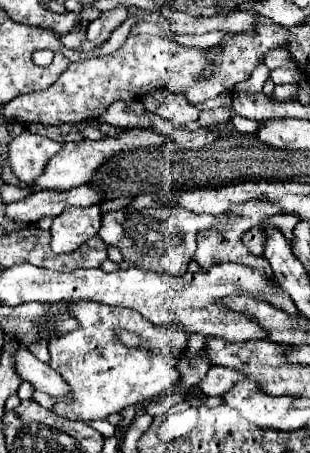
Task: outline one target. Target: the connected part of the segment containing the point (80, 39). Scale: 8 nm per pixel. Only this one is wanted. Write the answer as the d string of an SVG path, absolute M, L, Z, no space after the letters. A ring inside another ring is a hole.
M87 28L71 31L62 37L63 45L68 49L79 47L86 40Z

